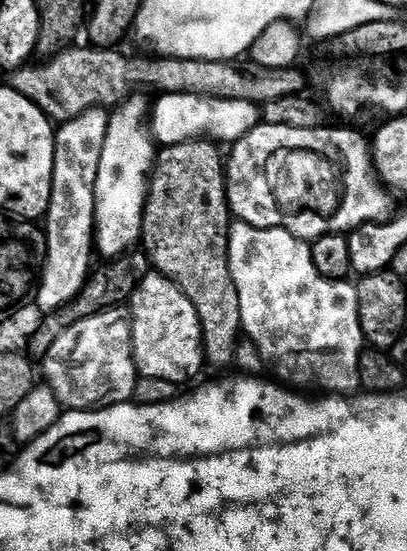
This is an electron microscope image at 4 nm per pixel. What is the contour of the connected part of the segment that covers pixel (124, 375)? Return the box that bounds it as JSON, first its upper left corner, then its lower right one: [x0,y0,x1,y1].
[40,307,140,410]

